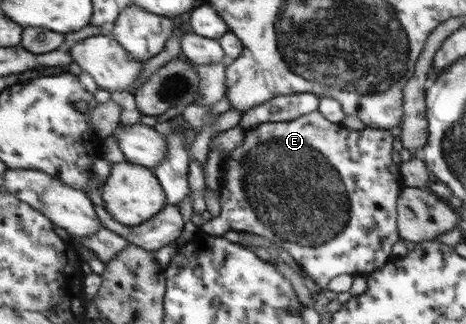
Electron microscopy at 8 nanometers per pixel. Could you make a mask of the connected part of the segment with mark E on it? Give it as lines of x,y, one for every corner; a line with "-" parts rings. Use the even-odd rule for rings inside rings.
320,111
302,115
292,121
266,122
246,131
244,143
233,149
224,156
224,173
222,173
222,187
219,201
221,212
218,216
208,220
201,231
213,233
215,236
223,236
227,231
236,230
248,234
256,234
268,239
280,248
288,252
301,267
301,272
313,280
317,286
317,291
313,293
314,299
321,292
328,289
330,281
338,275
365,275
368,272
380,269
390,257
390,249
396,241
396,199
398,199
398,189
400,189
400,174
398,165
392,162
390,151
393,149
393,137
388,130
362,128
360,130
350,130
342,124
334,123
326,119

